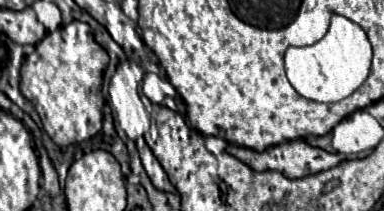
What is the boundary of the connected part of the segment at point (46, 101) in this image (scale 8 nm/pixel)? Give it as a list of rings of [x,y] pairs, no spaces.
[[[71,21],[69,25],[63,25],[55,29],[53,33],[47,33],[45,39],[35,45],[35,51],[29,57],[25,57],[20,69],[20,91],[25,95],[25,99],[29,99],[35,105],[35,111],[41,117],[43,129],[55,145],[79,143],[79,141],[91,139],[95,133],[101,131],[102,108],[105,105],[101,85],[103,85],[103,73],[107,69],[107,63],[109,63],[107,51],[95,41],[91,27],[81,21]]]

